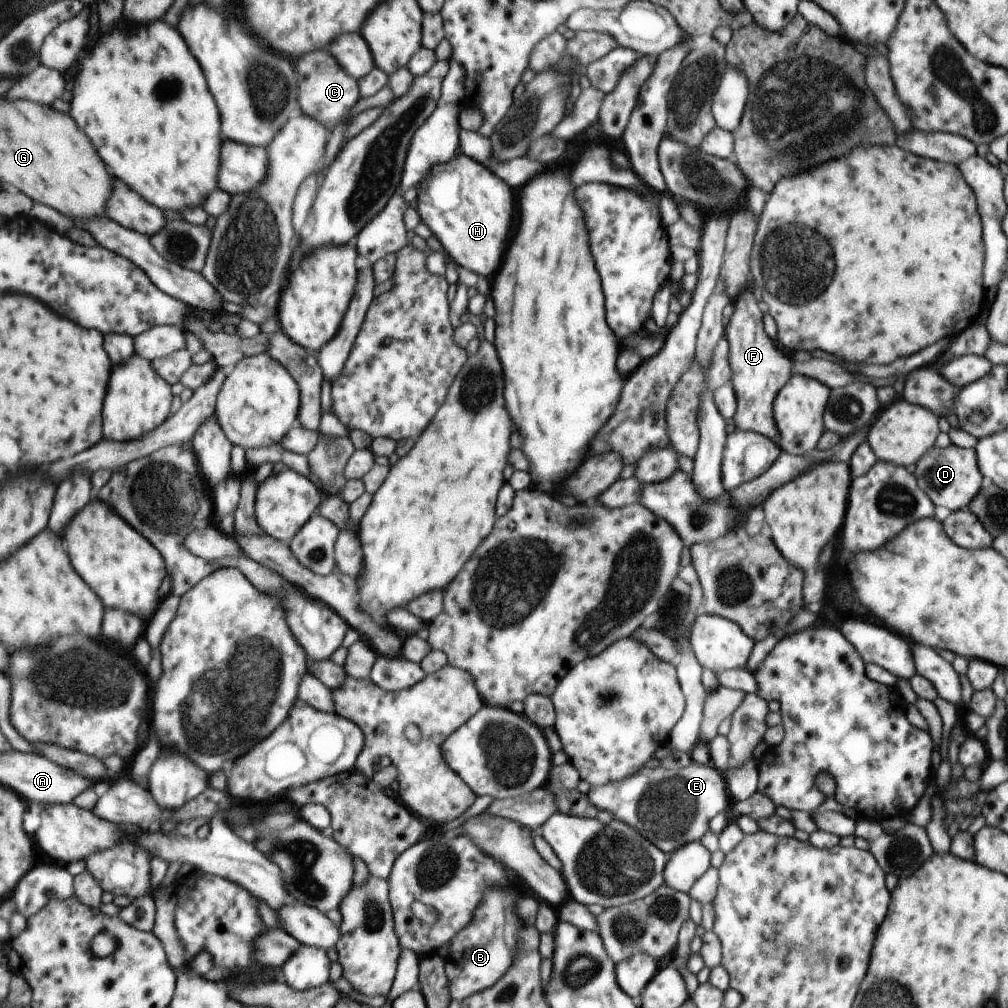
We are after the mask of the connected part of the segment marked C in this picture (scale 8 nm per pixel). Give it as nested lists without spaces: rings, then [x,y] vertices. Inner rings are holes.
[[[317,50],[301,56],[301,62],[297,62],[297,74],[298,101],[303,114],[319,119],[331,130],[343,122],[343,118],[351,112],[351,108],[360,98],[356,80],[339,66],[339,62],[327,50]]]

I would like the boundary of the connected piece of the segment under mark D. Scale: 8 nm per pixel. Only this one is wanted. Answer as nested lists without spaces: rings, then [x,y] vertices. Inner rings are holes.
[[[955,445],[938,449],[933,446],[925,451],[915,463],[913,474],[919,480],[919,486],[932,499],[935,506],[945,506],[951,513],[967,506],[972,496],[985,482],[976,462],[976,451],[972,448],[964,449]]]

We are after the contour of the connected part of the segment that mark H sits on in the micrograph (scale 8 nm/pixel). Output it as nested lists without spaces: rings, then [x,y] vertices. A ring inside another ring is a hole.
[[[457,152],[446,163],[431,165],[427,174],[420,180],[416,187],[416,212],[420,220],[427,225],[432,235],[440,242],[444,254],[459,267],[484,276],[486,279],[497,270],[501,262],[501,254],[507,244],[509,228],[511,228],[511,192],[487,167],[474,161],[463,153]]]

